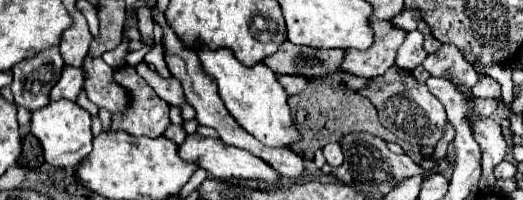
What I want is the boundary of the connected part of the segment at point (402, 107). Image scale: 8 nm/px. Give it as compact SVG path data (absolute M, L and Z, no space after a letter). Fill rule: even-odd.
M393 65L391 69L387 69L385 75L371 79L371 83L367 87L359 89L357 93L367 97L375 105L381 125L385 129L389 129L391 133L395 133L399 139L417 143L421 147L425 147L425 145L435 147L435 143L441 139L445 123L447 123L445 109L439 103L439 99L435 99L429 93L427 85L419 83L409 71L403 71Z

